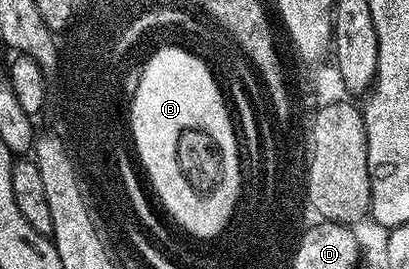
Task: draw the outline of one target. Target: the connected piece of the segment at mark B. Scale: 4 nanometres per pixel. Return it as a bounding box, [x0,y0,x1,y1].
[128,51,243,240]

